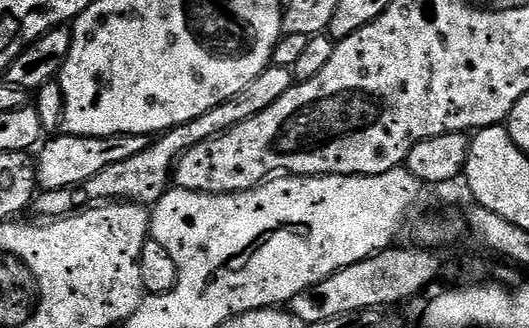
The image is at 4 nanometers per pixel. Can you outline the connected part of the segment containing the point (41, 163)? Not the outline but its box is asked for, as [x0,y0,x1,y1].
[35,134,150,192]

